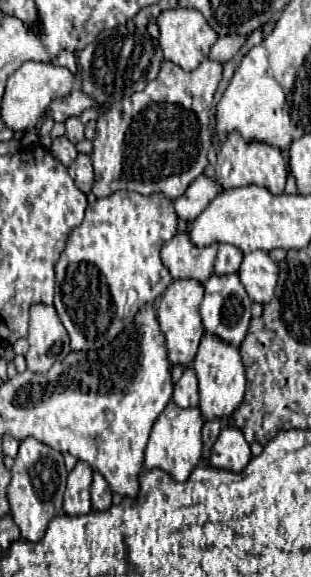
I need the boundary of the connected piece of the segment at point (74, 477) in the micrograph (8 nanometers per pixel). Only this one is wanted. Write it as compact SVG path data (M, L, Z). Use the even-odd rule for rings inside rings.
M77 461L67 479L67 491L63 501L63 511L67 515L85 515L91 511L91 481L93 469L83 461Z

